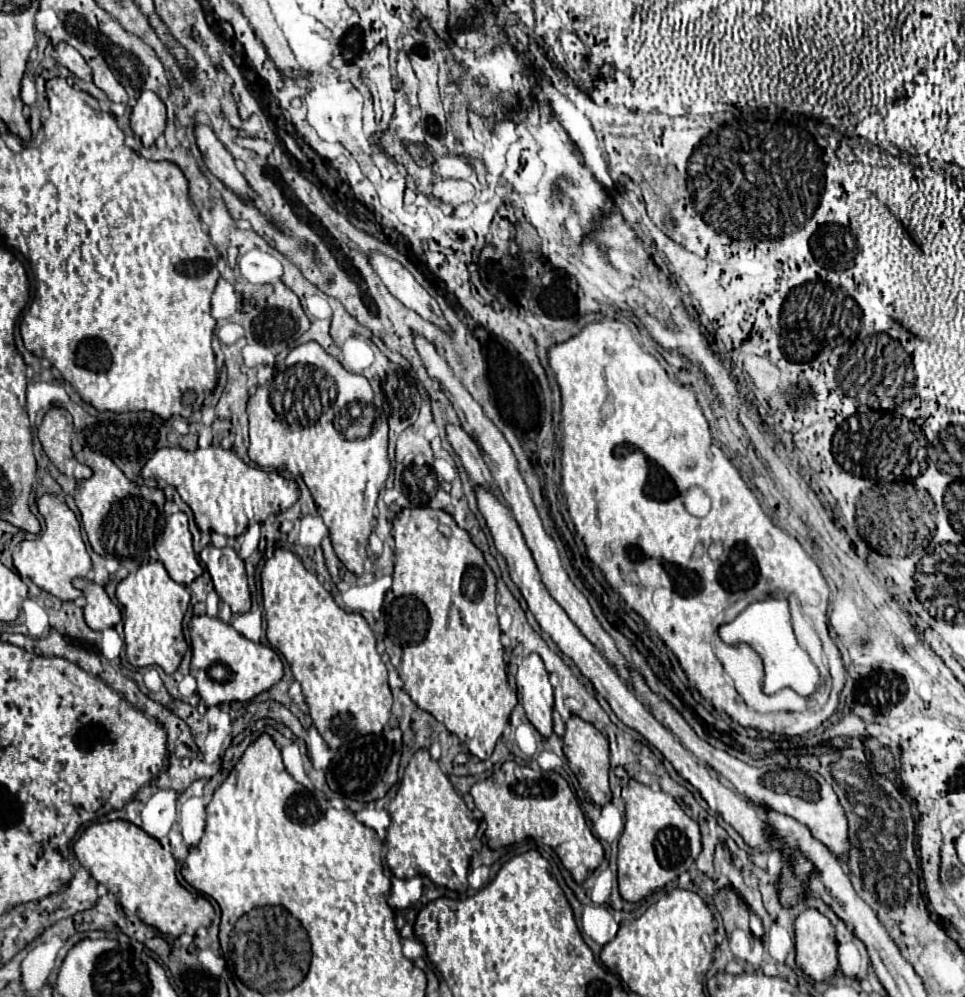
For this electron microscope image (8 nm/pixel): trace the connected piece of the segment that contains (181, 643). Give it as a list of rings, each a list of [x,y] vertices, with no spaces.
[[[162,561],[142,565],[136,573],[130,573],[116,587],[116,597],[124,607],[124,641],[126,659],[134,667],[158,665],[168,675],[180,665],[188,645],[182,633],[182,619],[190,603],[190,593],[184,585],[170,579]]]

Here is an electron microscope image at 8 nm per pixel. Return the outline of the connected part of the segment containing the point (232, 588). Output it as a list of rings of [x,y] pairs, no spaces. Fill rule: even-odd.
[[[212,547],[202,551],[202,561],[212,577],[214,589],[224,603],[232,607],[234,613],[246,613],[251,609],[251,594],[246,581],[244,561],[232,547]]]

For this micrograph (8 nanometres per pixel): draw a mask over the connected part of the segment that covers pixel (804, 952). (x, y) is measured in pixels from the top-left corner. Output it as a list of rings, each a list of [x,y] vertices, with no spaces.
[[[804,909],[794,921],[796,965],[816,981],[832,977],[838,969],[834,925],[818,909]]]

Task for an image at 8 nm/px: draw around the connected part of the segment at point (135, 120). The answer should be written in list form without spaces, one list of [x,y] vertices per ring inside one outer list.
[[[140,93],[138,103],[132,109],[130,123],[134,133],[142,139],[144,147],[150,147],[166,127],[166,105],[156,93]]]

